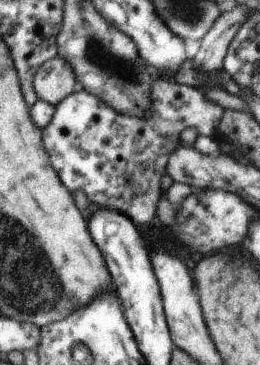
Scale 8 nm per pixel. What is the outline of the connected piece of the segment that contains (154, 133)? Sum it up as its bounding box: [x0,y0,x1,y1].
[42,82,222,224]

